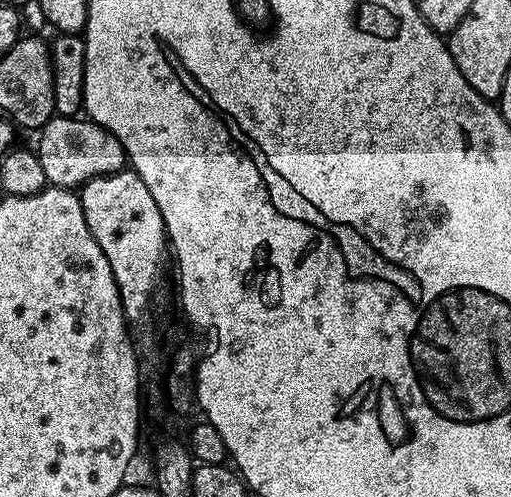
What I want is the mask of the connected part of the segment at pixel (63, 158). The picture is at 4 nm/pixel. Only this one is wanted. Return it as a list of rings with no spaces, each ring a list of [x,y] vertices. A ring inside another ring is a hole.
[[[53,115],[44,124],[44,128],[39,130],[38,137],[40,142],[34,145],[34,151],[40,156],[42,171],[46,171],[49,186],[72,189],[83,186],[91,177],[116,173],[125,168],[126,154],[120,140],[114,134],[106,132],[101,125],[95,125],[79,116]]]

